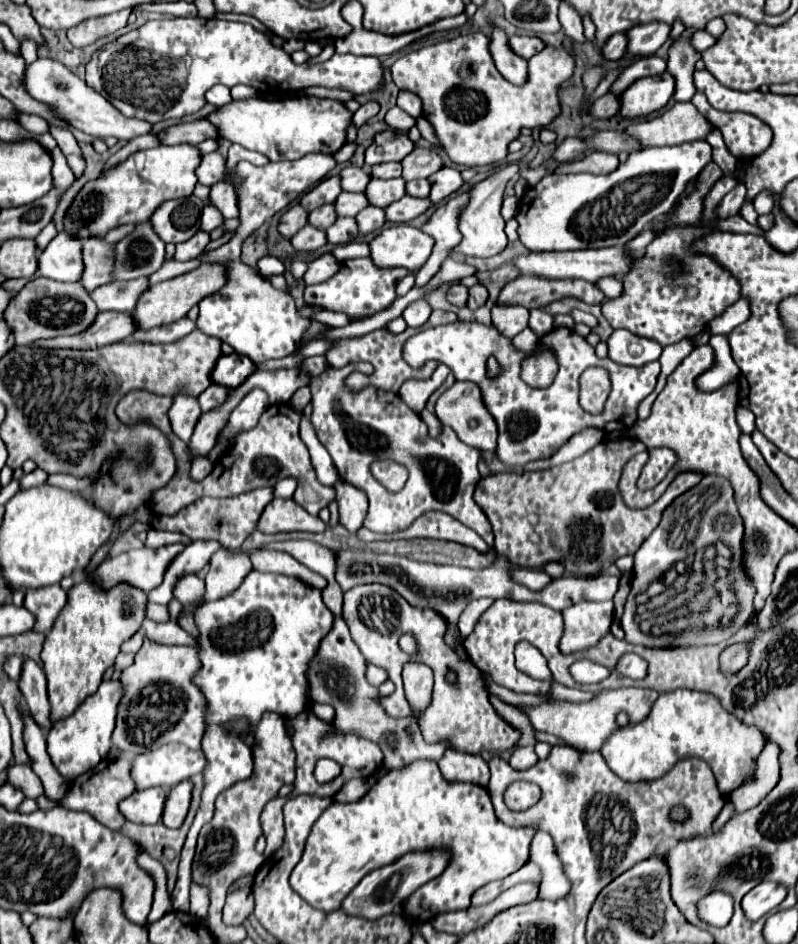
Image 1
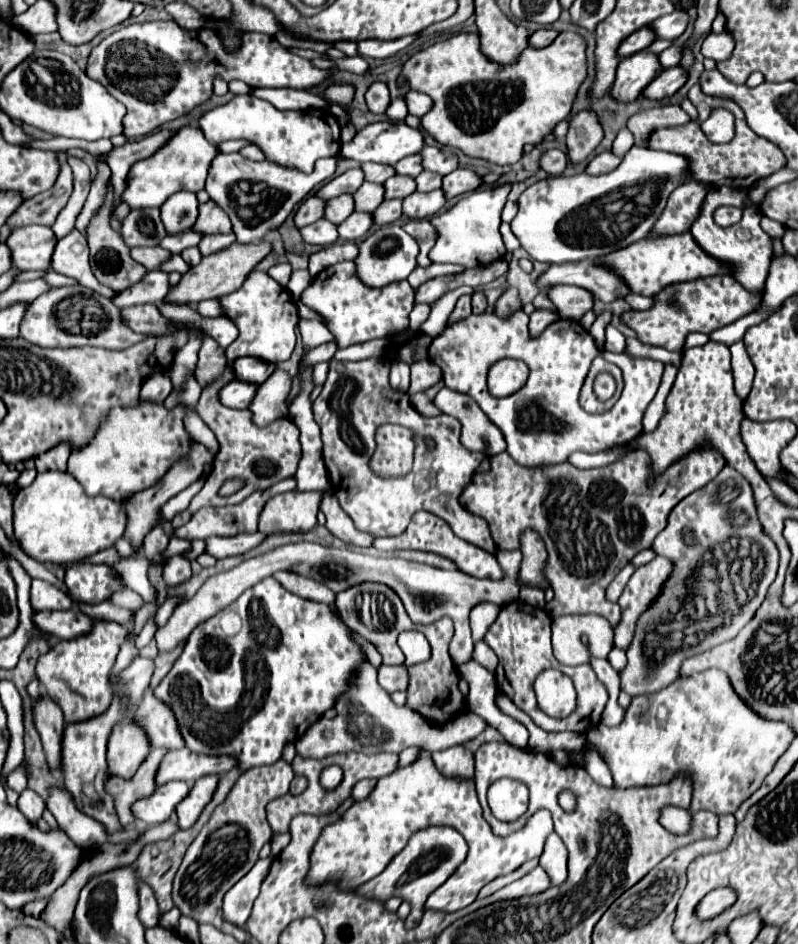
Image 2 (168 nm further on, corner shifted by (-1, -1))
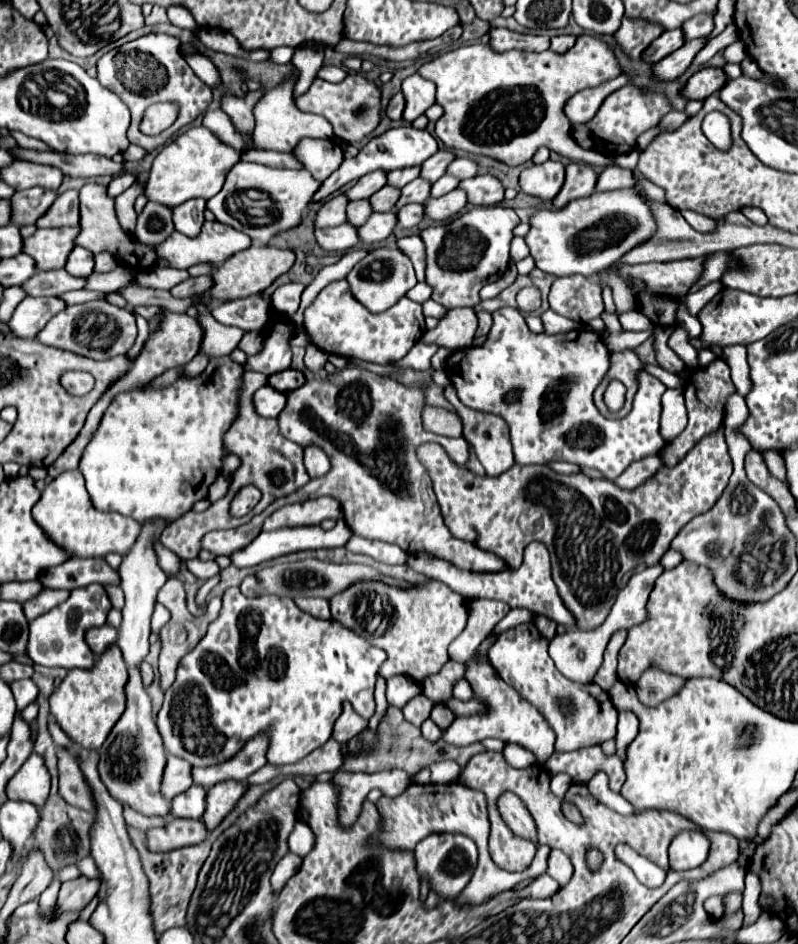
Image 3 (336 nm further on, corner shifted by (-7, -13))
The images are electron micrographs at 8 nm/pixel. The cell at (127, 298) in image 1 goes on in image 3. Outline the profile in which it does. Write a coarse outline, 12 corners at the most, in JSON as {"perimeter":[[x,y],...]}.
{"perimeter":[[211,275],[189,277],[175,285],[171,295],[205,295],[213,287]]}

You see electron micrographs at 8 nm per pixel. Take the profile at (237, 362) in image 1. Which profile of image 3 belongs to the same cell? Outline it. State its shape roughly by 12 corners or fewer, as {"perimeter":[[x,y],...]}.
{"perimeter":[[297,369],[269,377],[277,391],[289,391],[305,383],[305,375]]}

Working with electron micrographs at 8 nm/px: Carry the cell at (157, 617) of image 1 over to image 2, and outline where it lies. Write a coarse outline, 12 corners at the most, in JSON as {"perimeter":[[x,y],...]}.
{"perimeter":[[131,589],[113,595],[113,605],[139,611],[145,601]]}

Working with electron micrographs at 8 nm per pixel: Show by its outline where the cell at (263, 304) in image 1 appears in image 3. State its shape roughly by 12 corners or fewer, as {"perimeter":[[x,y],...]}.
{"perimeter":[[271,313],[263,351],[247,371],[265,375],[291,365],[293,323]]}

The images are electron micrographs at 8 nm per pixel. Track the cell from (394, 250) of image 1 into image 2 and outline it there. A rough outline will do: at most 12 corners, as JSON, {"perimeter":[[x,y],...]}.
{"perimeter":[[383,225],[359,245],[365,285],[407,279],[419,245],[403,227]]}

